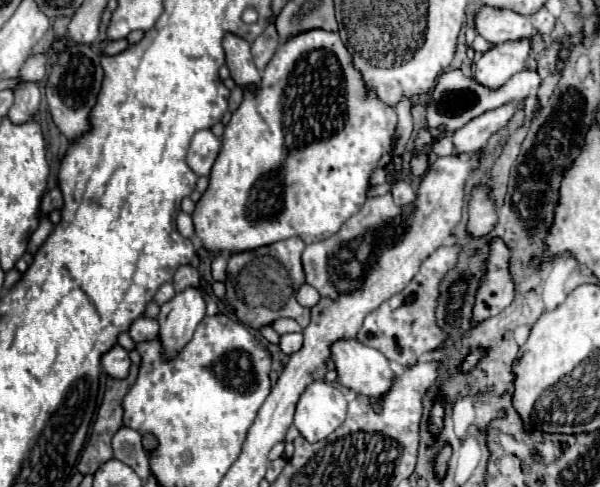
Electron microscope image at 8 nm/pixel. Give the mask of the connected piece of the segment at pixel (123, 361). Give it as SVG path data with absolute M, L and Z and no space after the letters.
M113 345L107 353L103 353L101 365L103 365L103 369L105 369L111 377L125 379L127 373L129 373L131 359L129 359L127 351L125 351L121 345Z

